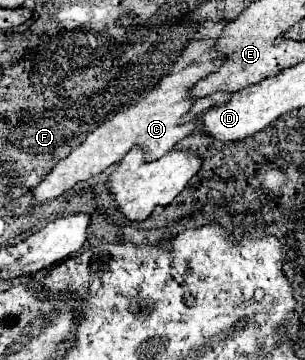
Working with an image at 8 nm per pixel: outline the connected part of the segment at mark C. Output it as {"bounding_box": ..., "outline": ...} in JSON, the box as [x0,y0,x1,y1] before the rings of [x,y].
{"bounding_box":[35,58,225,204],"outline":[[[211,58],[207,62],[191,64],[175,74],[165,76],[141,102],[137,102],[135,106],[131,106],[125,112],[115,114],[111,120],[107,120],[99,128],[95,128],[79,148],[75,148],[69,156],[65,156],[61,162],[57,162],[55,168],[43,178],[43,182],[35,190],[35,204],[55,200],[63,192],[67,192],[71,186],[75,186],[77,182],[97,176],[111,164],[119,162],[135,146],[141,146],[145,150],[145,156],[149,156],[147,160],[157,160],[163,154],[167,154],[179,140],[183,140],[193,130],[197,130],[197,126],[201,126],[201,114],[197,118],[193,118],[191,122],[179,124],[179,120],[197,102],[197,98],[191,94],[193,86],[201,78],[205,78],[209,72],[215,72],[223,62],[225,62],[225,58]]]}

